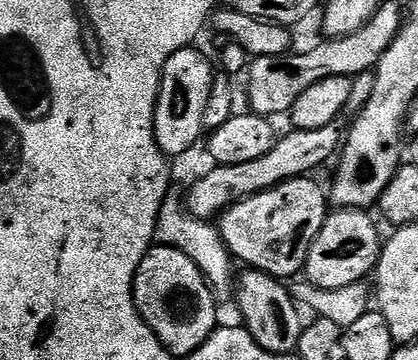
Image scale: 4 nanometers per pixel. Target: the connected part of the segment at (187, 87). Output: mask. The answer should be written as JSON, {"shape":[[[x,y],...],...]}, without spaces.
{"shape":[[[193,45],[184,47],[171,56],[161,70],[161,88],[155,109],[155,137],[159,149],[167,157],[187,154],[205,131],[203,113],[207,110],[207,97],[211,97],[215,70],[209,64],[208,57],[197,49]]]}

